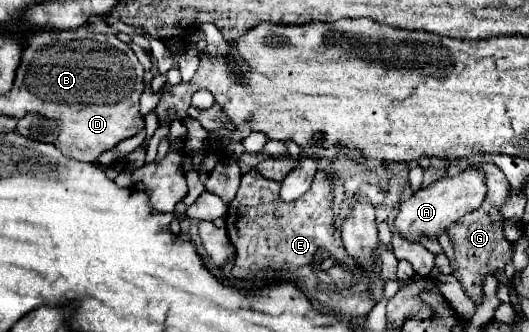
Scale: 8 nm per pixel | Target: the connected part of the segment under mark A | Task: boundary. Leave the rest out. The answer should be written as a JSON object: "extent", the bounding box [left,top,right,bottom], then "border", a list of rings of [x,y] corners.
{"extent":[394,170,486,242],"border":[[[464,170],[458,176],[436,180],[430,186],[420,188],[418,192],[414,192],[408,200],[404,200],[398,208],[394,228],[408,242],[420,242],[422,236],[426,236],[430,240],[436,240],[464,212],[478,208],[482,204],[484,196],[486,196],[484,174],[480,174],[476,170]]]}

